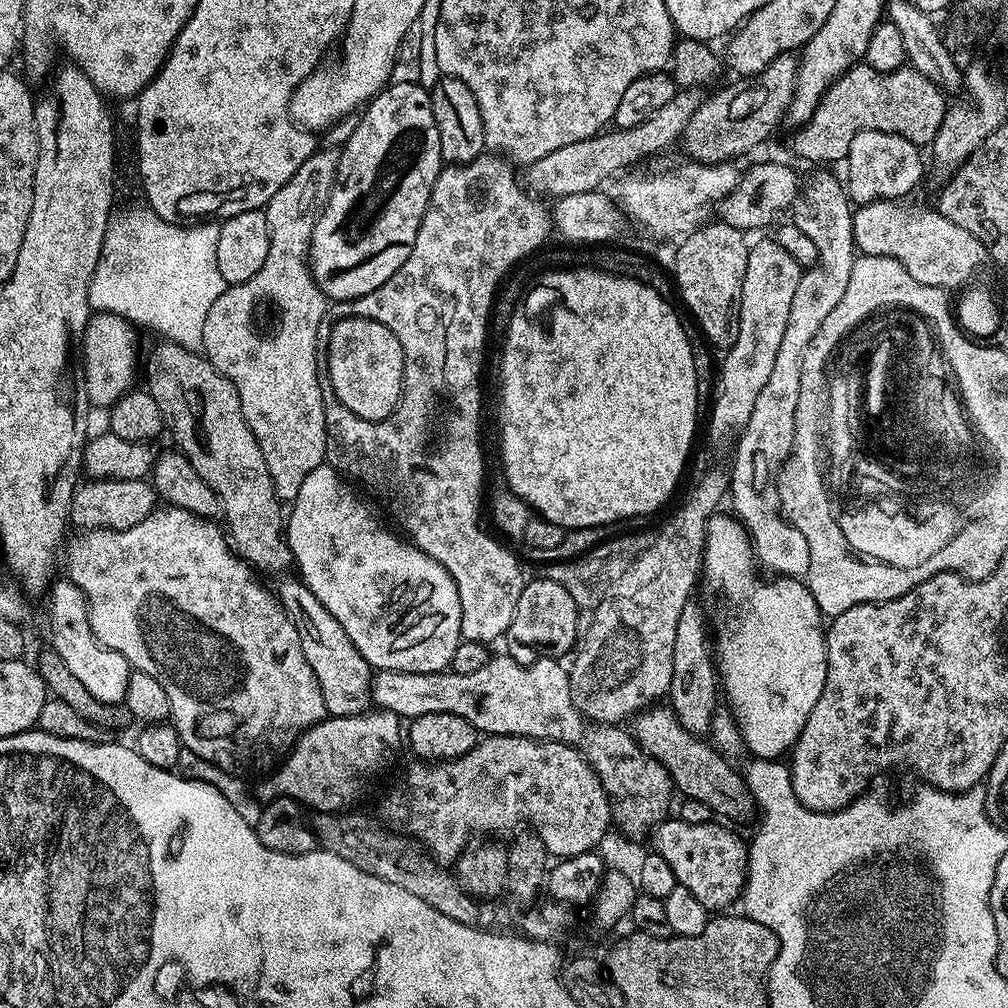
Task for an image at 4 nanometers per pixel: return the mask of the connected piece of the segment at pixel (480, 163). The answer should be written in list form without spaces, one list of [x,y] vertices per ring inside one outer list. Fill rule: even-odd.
[[[482,154],[478,158],[474,158],[469,164],[448,164],[441,167],[438,178],[434,182],[434,190],[430,194],[428,209],[418,226],[418,234],[414,246],[410,250],[410,258],[406,258],[406,262],[402,262],[400,269],[394,274],[390,274],[390,278],[386,278],[386,282],[382,282],[382,286],[378,286],[378,290],[374,290],[357,300],[342,300],[333,303],[327,308],[324,311],[322,322],[318,326],[318,338],[316,339],[316,373],[320,376],[322,402],[326,410],[326,430],[328,431],[328,441],[326,442],[327,463],[331,464],[337,472],[345,477],[351,478],[353,481],[361,480],[366,487],[373,488],[378,495],[385,496],[389,500],[388,508],[392,511],[393,518],[405,528],[403,531],[410,537],[411,543],[424,551],[430,558],[434,558],[434,562],[441,564],[454,582],[454,586],[458,590],[460,609],[462,610],[461,637],[470,642],[487,646],[492,644],[491,640],[496,640],[499,636],[500,639],[507,637],[510,622],[514,622],[514,610],[518,606],[518,597],[521,596],[526,583],[526,575],[524,576],[523,570],[520,569],[515,554],[511,552],[513,549],[507,543],[497,539],[491,531],[488,533],[480,529],[482,497],[486,492],[486,483],[484,484],[484,448],[480,445],[480,367],[484,364],[484,343],[488,340],[488,315],[492,312],[492,303],[496,300],[496,291],[499,290],[504,275],[519,260],[526,259],[535,248],[542,247],[548,240],[548,232],[550,236],[550,231],[553,229],[552,218],[546,204],[544,208],[543,202],[545,201],[529,194],[522,187],[522,184],[522,189],[520,189],[520,184],[516,181],[515,171],[517,172],[517,169],[499,154]],[[347,316],[357,316],[360,320],[373,320],[374,323],[381,324],[396,339],[396,344],[400,347],[401,354],[404,355],[396,400],[394,400],[392,408],[388,412],[384,412],[384,416],[380,416],[380,418],[366,418],[364,414],[358,414],[356,410],[352,410],[352,407],[344,406],[342,398],[334,395],[334,376],[326,375],[330,370],[330,362],[332,361],[327,347],[328,331],[331,329],[345,329],[346,322],[344,322],[344,319]]]

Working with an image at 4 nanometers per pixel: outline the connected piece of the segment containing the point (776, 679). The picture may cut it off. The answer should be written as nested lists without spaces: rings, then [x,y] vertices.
[[[713,514],[711,518],[708,519],[708,529],[706,530],[706,538],[704,539],[704,561],[702,563],[702,588],[704,584],[704,588],[709,592],[712,596],[720,596],[716,600],[716,609],[713,612],[710,612],[710,632],[714,637],[714,652],[718,657],[718,676],[722,681],[722,688],[728,691],[728,704],[727,707],[730,709],[733,716],[736,717],[736,725],[740,728],[740,739],[742,741],[743,747],[745,749],[748,748],[752,751],[751,755],[758,760],[780,760],[784,755],[791,753],[793,746],[796,745],[796,739],[802,734],[802,726],[806,726],[806,718],[810,718],[810,710],[814,710],[815,704],[818,702],[818,698],[822,698],[822,690],[826,686],[826,666],[828,663],[826,662],[826,620],[825,617],[820,615],[820,607],[818,606],[818,602],[814,602],[814,594],[808,588],[807,583],[803,579],[800,578],[764,578],[768,580],[759,580],[756,577],[756,572],[758,573],[758,561],[752,551],[752,539],[748,536],[748,531],[744,529],[743,524],[740,523],[739,520],[736,519],[735,515],[727,514],[728,516],[720,516],[721,514]]]

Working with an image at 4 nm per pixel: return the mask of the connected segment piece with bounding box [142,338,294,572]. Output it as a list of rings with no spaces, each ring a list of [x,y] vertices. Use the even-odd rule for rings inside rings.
[[[164,338],[160,342],[149,350],[148,361],[142,364],[142,372],[148,375],[146,390],[154,402],[158,402],[158,410],[162,410],[167,435],[172,435],[176,443],[173,445],[188,459],[190,466],[198,470],[198,478],[202,478],[206,486],[214,490],[227,535],[235,551],[258,570],[284,572],[288,567],[291,569],[294,561],[286,539],[286,516],[283,511],[280,513],[282,502],[276,496],[274,482],[270,478],[270,466],[266,466],[266,458],[262,458],[262,446],[258,446],[258,438],[254,438],[242,414],[242,402],[234,382],[222,375],[208,357],[200,352],[192,352],[173,340]]]

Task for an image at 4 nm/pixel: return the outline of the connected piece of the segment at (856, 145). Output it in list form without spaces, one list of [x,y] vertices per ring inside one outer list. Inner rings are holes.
[[[862,130],[854,134],[854,142],[850,142],[850,150],[846,157],[848,164],[848,180],[846,176],[846,191],[853,205],[869,204],[875,200],[900,200],[907,192],[916,188],[920,175],[924,172],[924,160],[920,157],[921,149],[898,134],[890,134],[882,130]]]

